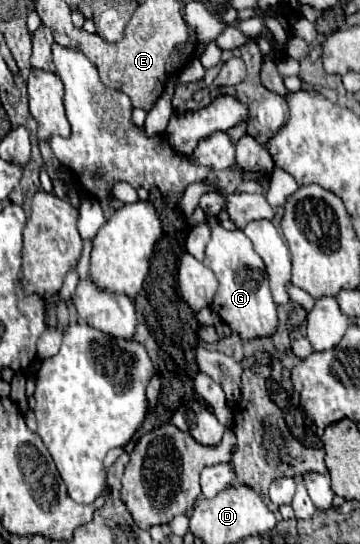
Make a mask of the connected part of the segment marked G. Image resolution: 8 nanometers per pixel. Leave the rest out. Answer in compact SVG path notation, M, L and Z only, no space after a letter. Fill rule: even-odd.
M211 221L211 241L205 251L205 261L209 269L219 279L217 297L211 305L213 311L241 337L241 339L253 339L261 335L271 335L277 329L277 305L271 297L267 273L263 259L255 253L251 239L235 229L227 231L215 221Z

